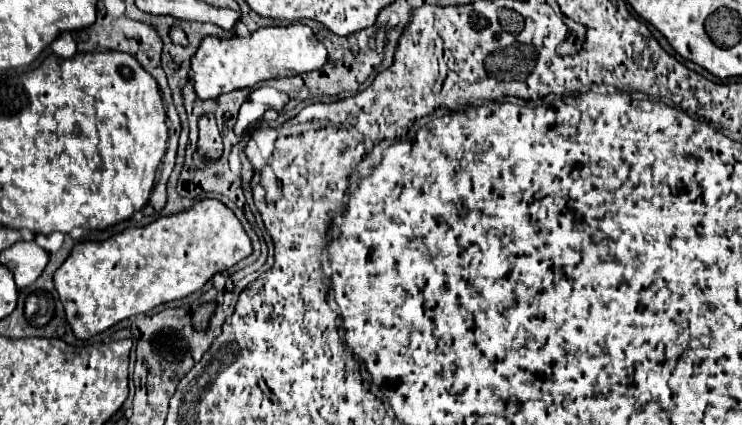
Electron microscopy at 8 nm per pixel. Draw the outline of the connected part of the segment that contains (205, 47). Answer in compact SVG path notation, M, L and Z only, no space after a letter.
M304 23L256 29L248 37L204 37L196 55L192 57L194 89L200 99L216 99L222 93L254 87L256 83L266 79L294 77L308 71L318 71L326 65L326 59L326 47Z

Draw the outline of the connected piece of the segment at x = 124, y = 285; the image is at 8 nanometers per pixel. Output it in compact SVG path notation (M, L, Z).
M204 199L182 213L160 217L142 229L130 227L106 241L78 243L62 267L54 273L54 285L74 335L78 339L90 339L92 335L106 331L126 317L150 311L160 303L188 297L190 293L198 291L214 273L230 269L248 255L252 255L252 243L238 217L222 201Z

